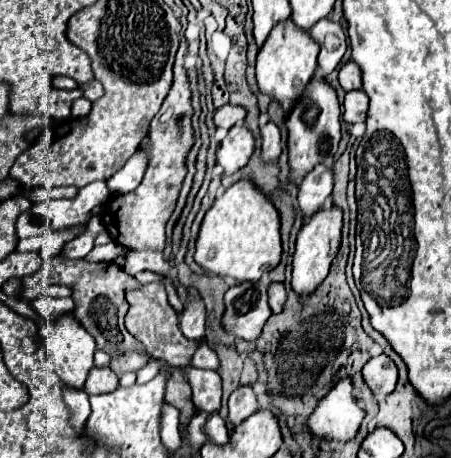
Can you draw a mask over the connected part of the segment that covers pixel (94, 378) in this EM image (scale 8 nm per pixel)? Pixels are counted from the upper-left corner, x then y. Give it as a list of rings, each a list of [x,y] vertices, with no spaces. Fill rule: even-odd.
[[[109,366],[93,368],[87,376],[83,390],[87,394],[107,394],[107,392],[113,392],[117,388],[117,384],[119,384],[119,378]]]

